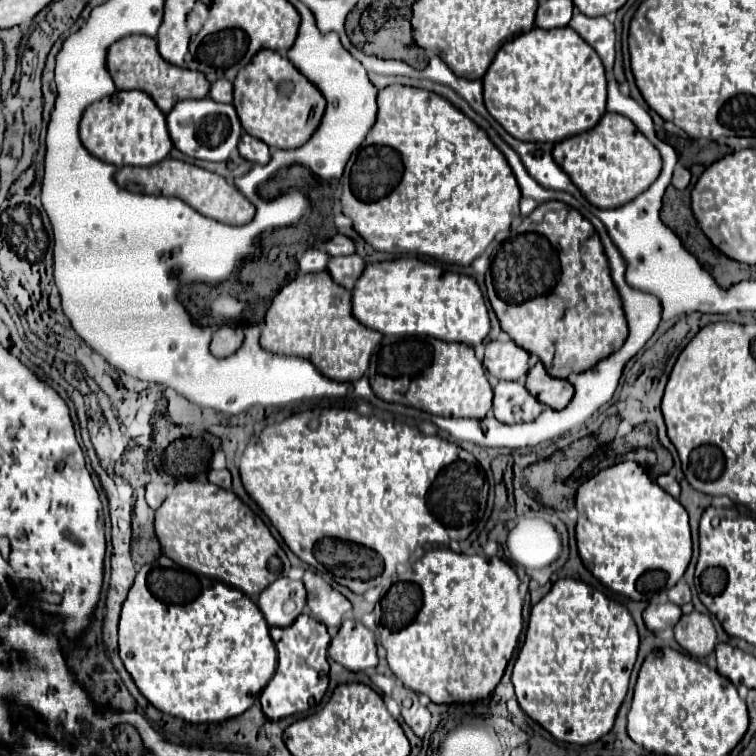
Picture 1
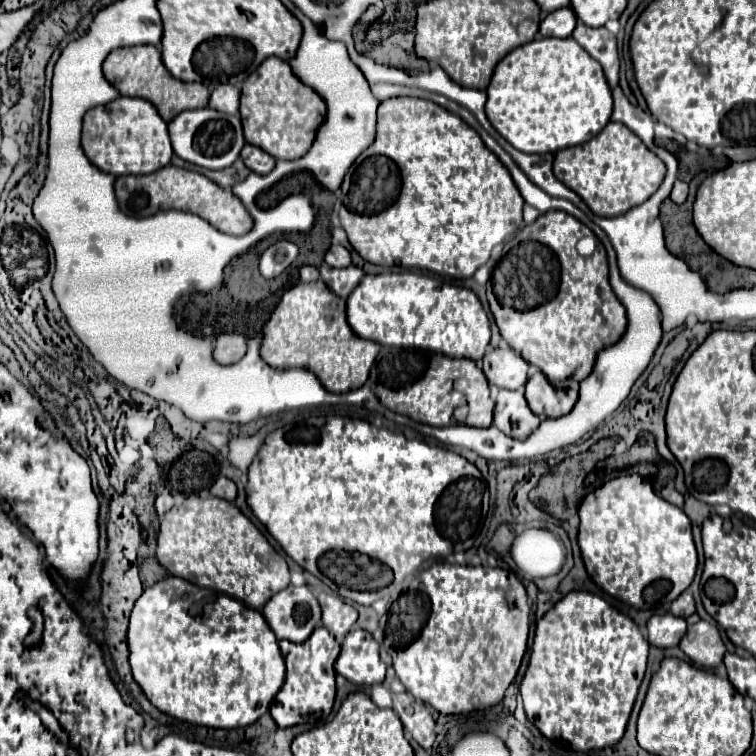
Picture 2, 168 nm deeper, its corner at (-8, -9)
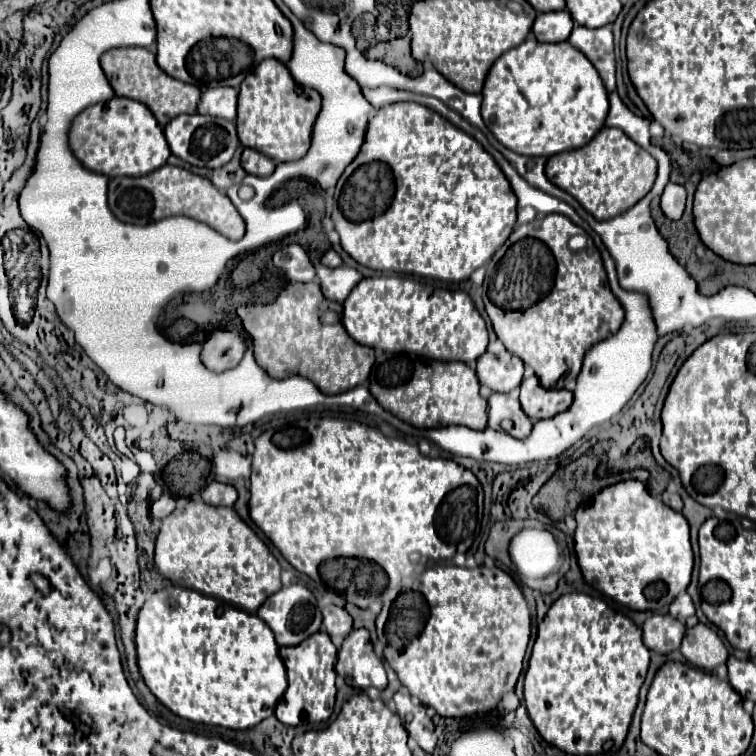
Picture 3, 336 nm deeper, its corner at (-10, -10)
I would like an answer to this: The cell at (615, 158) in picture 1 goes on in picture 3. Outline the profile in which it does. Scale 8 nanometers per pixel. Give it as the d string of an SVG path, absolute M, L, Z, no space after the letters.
M602 127L588 145L548 157L546 175L550 183L570 193L594 219L606 221L636 205L652 189L656 167L656 159L632 143L620 129Z

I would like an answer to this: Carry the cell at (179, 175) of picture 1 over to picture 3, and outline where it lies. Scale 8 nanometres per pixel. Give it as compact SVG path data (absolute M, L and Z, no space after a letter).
M164 165L144 177L114 177L108 185L108 207L112 213L124 221L134 225L154 223L172 215L186 215L196 221L210 225L214 231L222 233L228 239L240 239L244 235L244 219L232 205L226 193L218 191L208 179L186 171L182 167Z

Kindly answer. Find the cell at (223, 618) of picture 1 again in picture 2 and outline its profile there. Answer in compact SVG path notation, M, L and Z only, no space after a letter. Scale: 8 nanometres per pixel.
M174 576L148 586L136 600L130 614L128 648L134 680L140 684L150 702L164 714L208 728L240 728L256 722L264 712L268 712L286 678L278 640L262 612L226 594L192 584L186 584L186 592L178 594Z

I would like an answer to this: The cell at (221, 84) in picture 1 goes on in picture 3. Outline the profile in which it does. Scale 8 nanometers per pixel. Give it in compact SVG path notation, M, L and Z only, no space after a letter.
M232 87L206 89L200 97L198 113L236 121L236 97L238 97L238 91Z

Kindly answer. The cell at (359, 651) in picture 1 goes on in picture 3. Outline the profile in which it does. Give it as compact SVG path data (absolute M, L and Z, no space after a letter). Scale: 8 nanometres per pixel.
M354 629L342 643L338 651L336 673L354 689L376 687L382 691L386 687L386 671L382 661L376 657L370 635L366 629Z

